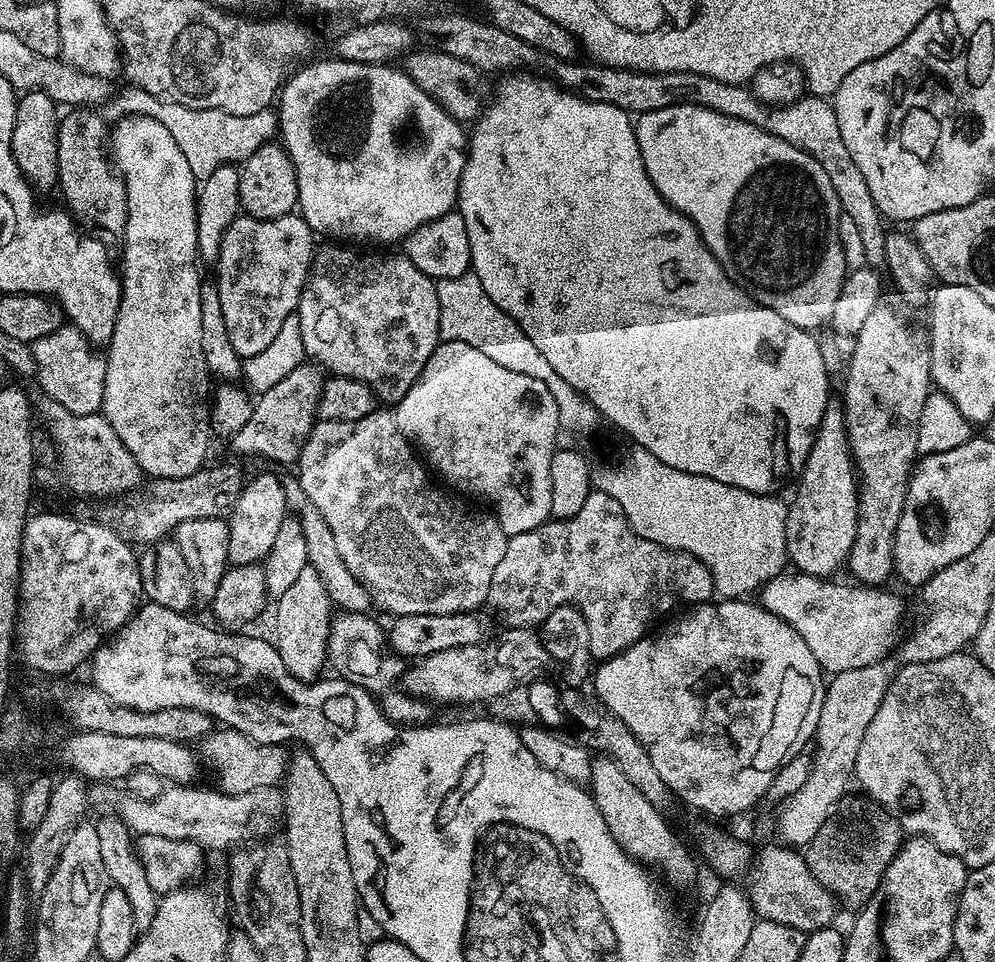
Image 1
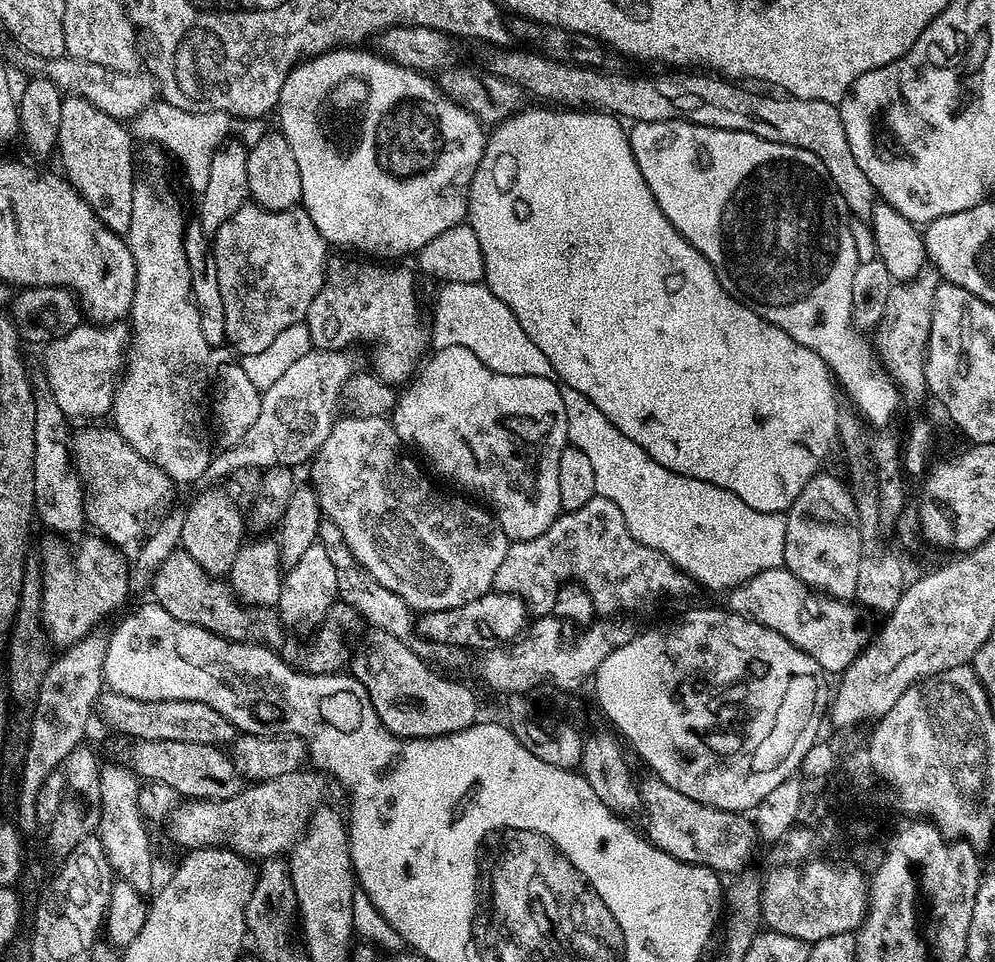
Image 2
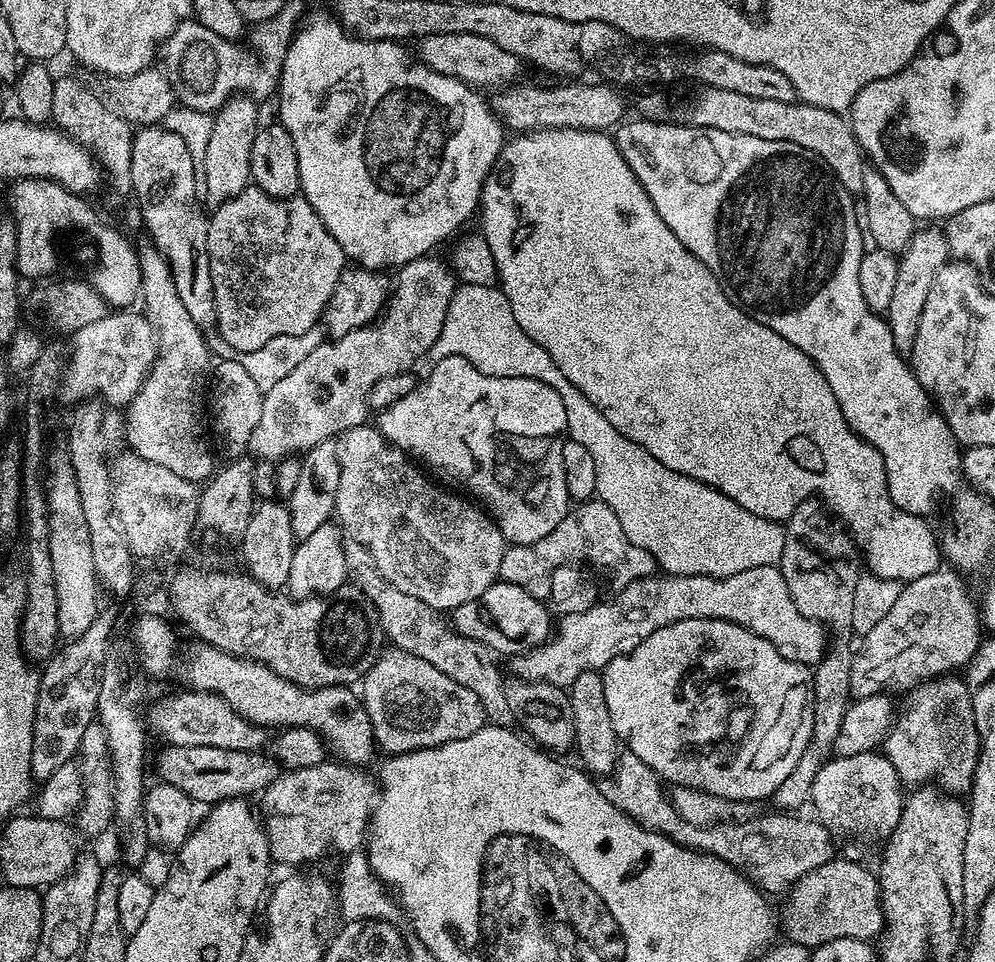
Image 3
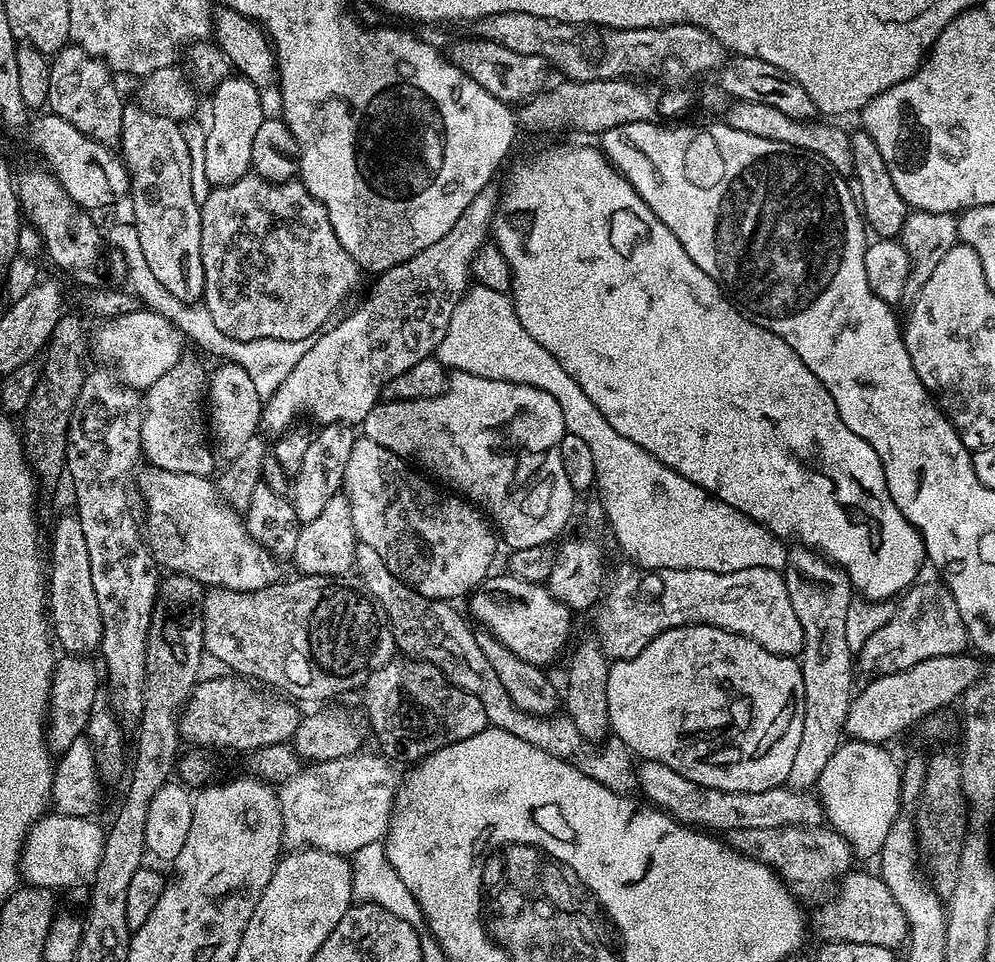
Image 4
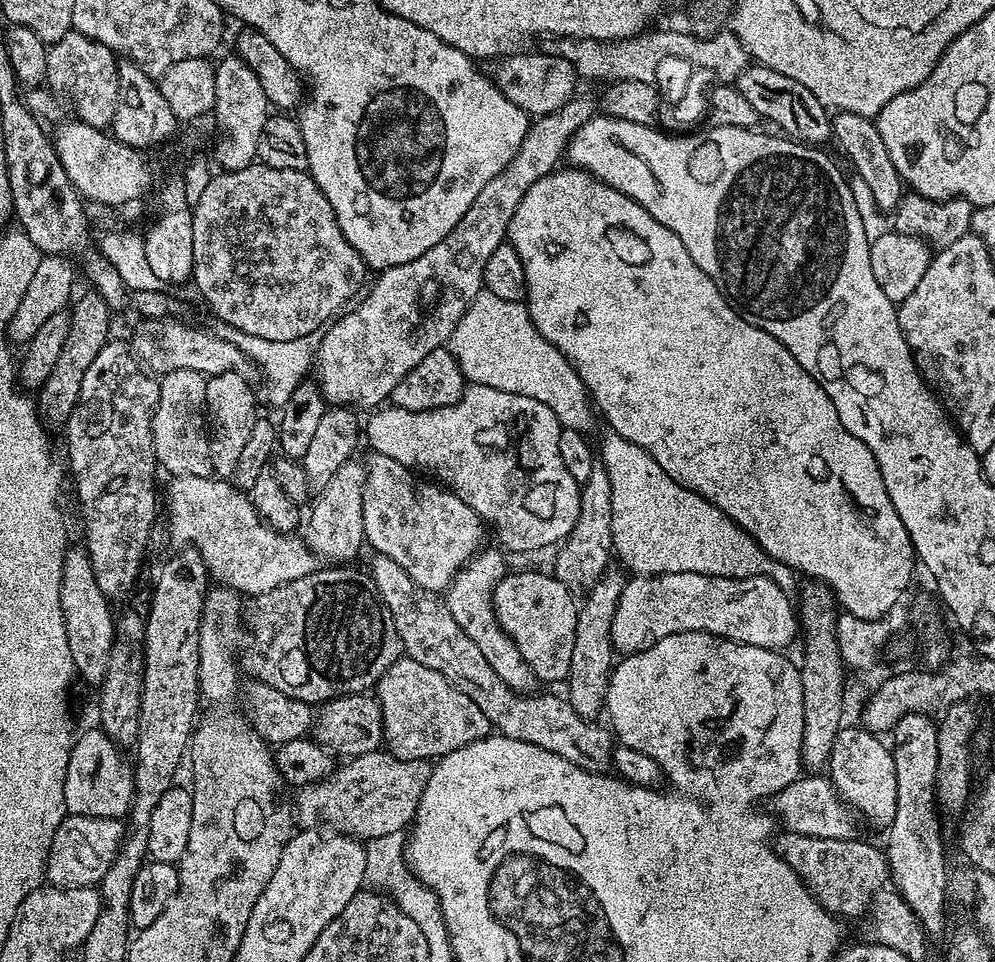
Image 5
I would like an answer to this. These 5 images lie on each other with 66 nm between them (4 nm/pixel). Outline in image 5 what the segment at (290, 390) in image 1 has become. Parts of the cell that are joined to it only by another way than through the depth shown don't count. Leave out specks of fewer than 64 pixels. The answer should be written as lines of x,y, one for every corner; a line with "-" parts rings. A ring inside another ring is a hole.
576,94
553,113
535,117
529,123
526,138
522,138
522,146
518,146
514,158
510,158
508,165
494,174
494,178
490,178
482,190
478,190
478,198
470,202
470,210
462,214
462,222
458,222
458,226
454,226
454,230
450,230
442,242
438,242
438,246
430,246
430,250
426,250
422,258
414,258
414,262
383,269
377,275
380,277
373,282
372,289
370,284
363,293
364,301
362,296
359,303
352,306
357,308
349,307
323,329
314,361
314,380
320,385
320,392
329,405
351,406
356,410
379,409
391,397
394,386
398,386
398,382
402,382
402,378
406,378
406,374
410,374
410,370
414,370
414,366
418,366
418,362
422,362
430,350
447,345
454,326
458,326
462,314
471,306
472,299
480,295
484,288
483,272
491,255
500,244
505,243
508,223
510,218
514,218
514,210
518,210
518,202
522,202
526,190
530,190
538,178
554,171
561,163
559,160
565,155
572,135
597,112
598,100
595,95

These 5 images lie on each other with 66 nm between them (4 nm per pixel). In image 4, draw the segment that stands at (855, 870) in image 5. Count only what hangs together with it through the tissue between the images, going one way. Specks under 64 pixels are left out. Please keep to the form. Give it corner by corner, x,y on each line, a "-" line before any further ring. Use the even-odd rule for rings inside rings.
774,826
762,830
735,830
731,833
730,843
740,855
760,860
770,866
804,902
811,896
827,897
828,887
832,883
835,885
854,868
851,846
846,842
846,838
842,838
828,826

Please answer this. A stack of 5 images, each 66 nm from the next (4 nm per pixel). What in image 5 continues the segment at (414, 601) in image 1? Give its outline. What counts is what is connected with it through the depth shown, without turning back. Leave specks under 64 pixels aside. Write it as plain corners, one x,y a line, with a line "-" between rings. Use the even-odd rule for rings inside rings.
372,454
369,455
369,460
366,460
366,482
364,483
364,497
362,498
362,522
364,523
364,539
367,541
369,545
373,544
373,549
376,552
381,552
382,554
386,554
386,558
394,558
394,562
398,562
398,566
402,566
402,570
406,570
406,574
410,574
410,578
414,578
414,582
418,582
418,586
422,586
425,590
433,594
440,594
447,589
449,582
459,574
461,568
464,567
465,564
468,563
469,560
472,559
473,556
476,555
477,552
481,551
482,545
480,544
484,540
484,528
486,532
486,524
485,521
480,519
480,516
474,510
470,510
470,506
466,506
466,502
462,502
462,498
458,498
451,492
449,489
441,486
439,483
433,482
431,479
425,478
423,475
417,474
413,469
408,468
402,462
394,462
394,458
386,458
386,454

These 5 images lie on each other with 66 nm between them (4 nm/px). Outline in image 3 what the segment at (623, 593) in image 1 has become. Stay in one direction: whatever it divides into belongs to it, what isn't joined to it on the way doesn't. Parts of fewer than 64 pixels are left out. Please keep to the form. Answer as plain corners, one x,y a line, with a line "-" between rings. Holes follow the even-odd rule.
593,498
577,503
564,515
562,522
558,522
558,526
554,526
554,530
546,534
546,538
533,544
513,544
505,547
499,579
505,584
522,586
535,596
547,598
553,570
559,564
565,563
566,558
576,557
572,555
585,556
593,569
617,568
624,572
625,581
653,575
658,568
654,557
628,541
618,522
618,514
614,514
614,510
610,510
610,506
603,504
599,498

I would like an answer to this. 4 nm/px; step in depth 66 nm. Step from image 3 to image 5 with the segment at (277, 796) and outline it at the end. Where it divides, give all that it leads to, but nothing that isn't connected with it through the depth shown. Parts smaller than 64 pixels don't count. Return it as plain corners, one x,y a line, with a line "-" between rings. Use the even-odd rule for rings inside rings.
387,750
353,756
317,784
308,784
294,796
294,816
304,828
331,826
361,842
386,834
404,832
416,819
418,802
432,764
427,760
399,760
-
297,795
297,796
296,796

